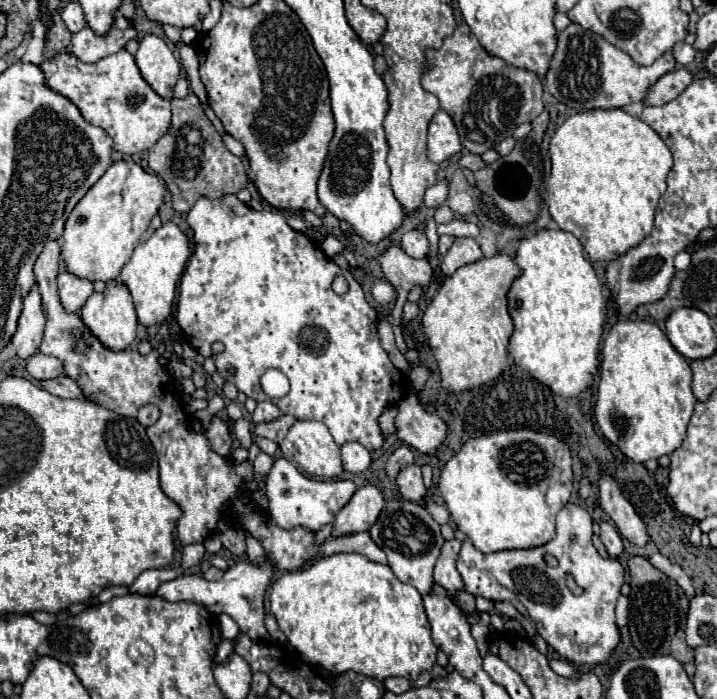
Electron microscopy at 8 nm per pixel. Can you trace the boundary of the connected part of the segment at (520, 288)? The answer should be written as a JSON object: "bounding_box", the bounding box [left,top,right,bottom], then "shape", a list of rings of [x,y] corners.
{"bounding_box":[508,229,606,397],"shape":[[[540,229],[534,235],[522,239],[514,261],[522,269],[522,273],[508,289],[508,313],[514,321],[514,333],[508,343],[508,353],[518,367],[522,367],[540,383],[548,385],[552,393],[560,397],[574,397],[588,389],[598,375],[598,351],[606,323],[602,283],[594,267],[584,257],[582,243],[572,233],[562,229]]]}

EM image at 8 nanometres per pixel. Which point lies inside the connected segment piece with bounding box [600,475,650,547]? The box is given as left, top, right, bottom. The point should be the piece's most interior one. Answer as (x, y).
(630, 526)

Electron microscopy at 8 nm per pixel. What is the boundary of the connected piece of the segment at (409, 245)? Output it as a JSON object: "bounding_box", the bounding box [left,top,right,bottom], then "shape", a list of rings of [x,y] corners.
{"bounding_box":[400,229,430,259],"shape":[[[418,229],[408,231],[408,233],[402,237],[400,245],[404,247],[404,251],[406,251],[410,257],[416,257],[416,259],[424,259],[424,257],[428,255],[428,249],[430,249],[424,231],[418,231]]]}

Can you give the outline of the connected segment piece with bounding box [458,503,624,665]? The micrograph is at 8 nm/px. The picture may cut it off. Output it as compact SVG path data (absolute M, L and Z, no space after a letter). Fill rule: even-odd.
M566 503L556 519L556 537L546 545L532 549L498 551L486 555L482 551L476 551L472 541L466 539L458 557L458 571L468 593L494 602L510 601L524 617L528 617L530 613L530 617L540 625L544 641L566 661L574 665L602 665L610 659L612 651L620 643L620 629L616 625L614 607L624 583L624 567L618 559L604 559L598 555L596 547L592 545L594 519L586 511L586 507ZM544 553L554 553L558 565L548 567L542 559ZM566 573L574 575L576 585L582 589L580 595L570 593L570 589L566 587Z

